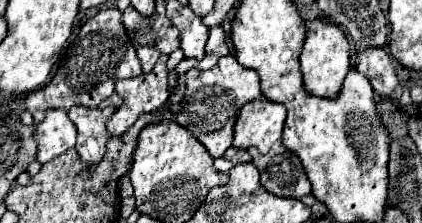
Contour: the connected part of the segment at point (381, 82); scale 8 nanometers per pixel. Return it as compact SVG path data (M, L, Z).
M369 48L365 52L357 52L355 56L357 56L355 68L371 80L373 90L379 96L399 100L399 98L395 98L395 88L399 86L399 80L397 80L397 74L395 74L393 64L391 64L389 56L385 54L385 50Z

